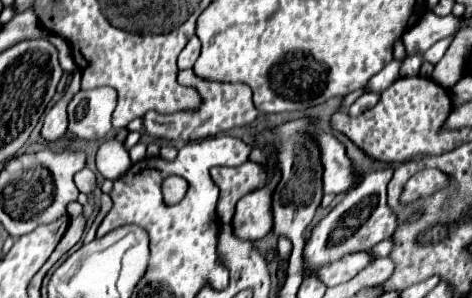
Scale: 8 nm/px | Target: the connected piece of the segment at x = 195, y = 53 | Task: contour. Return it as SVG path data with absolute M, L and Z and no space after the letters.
M193 37L193 39L187 43L187 47L181 51L179 59L177 59L179 70L193 69L195 61L197 61L197 57L199 57L199 49L201 49L201 43L199 43L197 37Z

